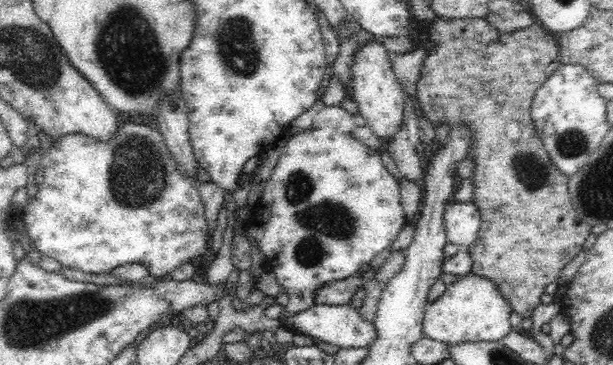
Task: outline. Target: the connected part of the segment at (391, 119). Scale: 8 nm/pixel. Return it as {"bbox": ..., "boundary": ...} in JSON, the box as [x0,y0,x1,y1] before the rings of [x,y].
{"bbox":[350,40,405,142],"boundary":[[[376,40],[367,41],[354,53],[350,69],[353,73],[352,99],[358,104],[358,112],[378,138],[390,142],[403,124],[405,93],[398,84],[388,51]]]}

